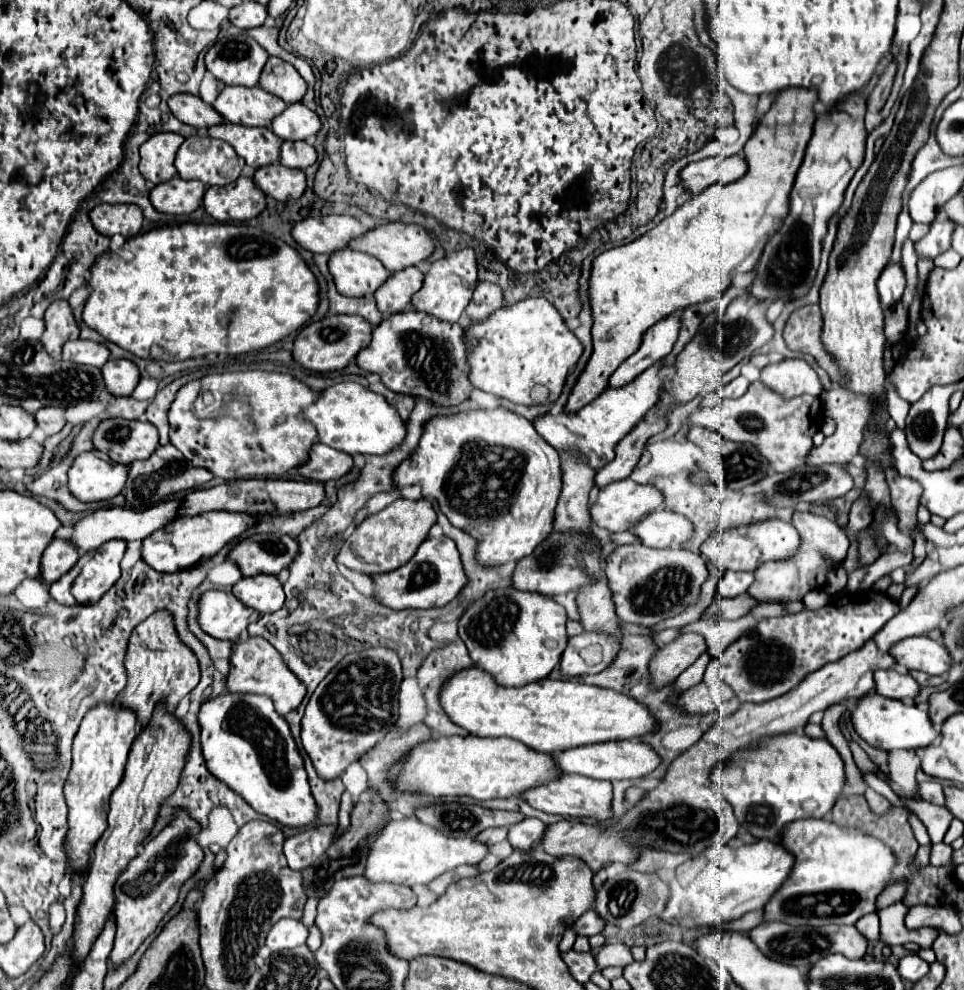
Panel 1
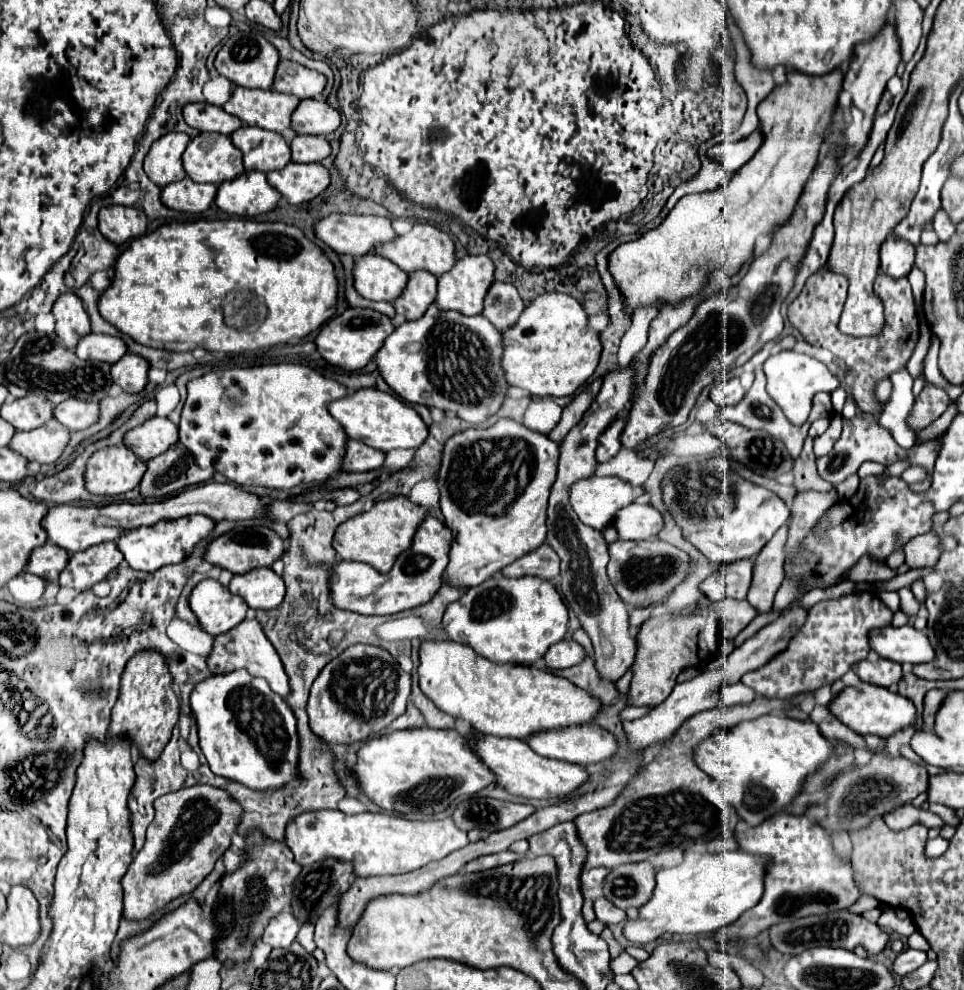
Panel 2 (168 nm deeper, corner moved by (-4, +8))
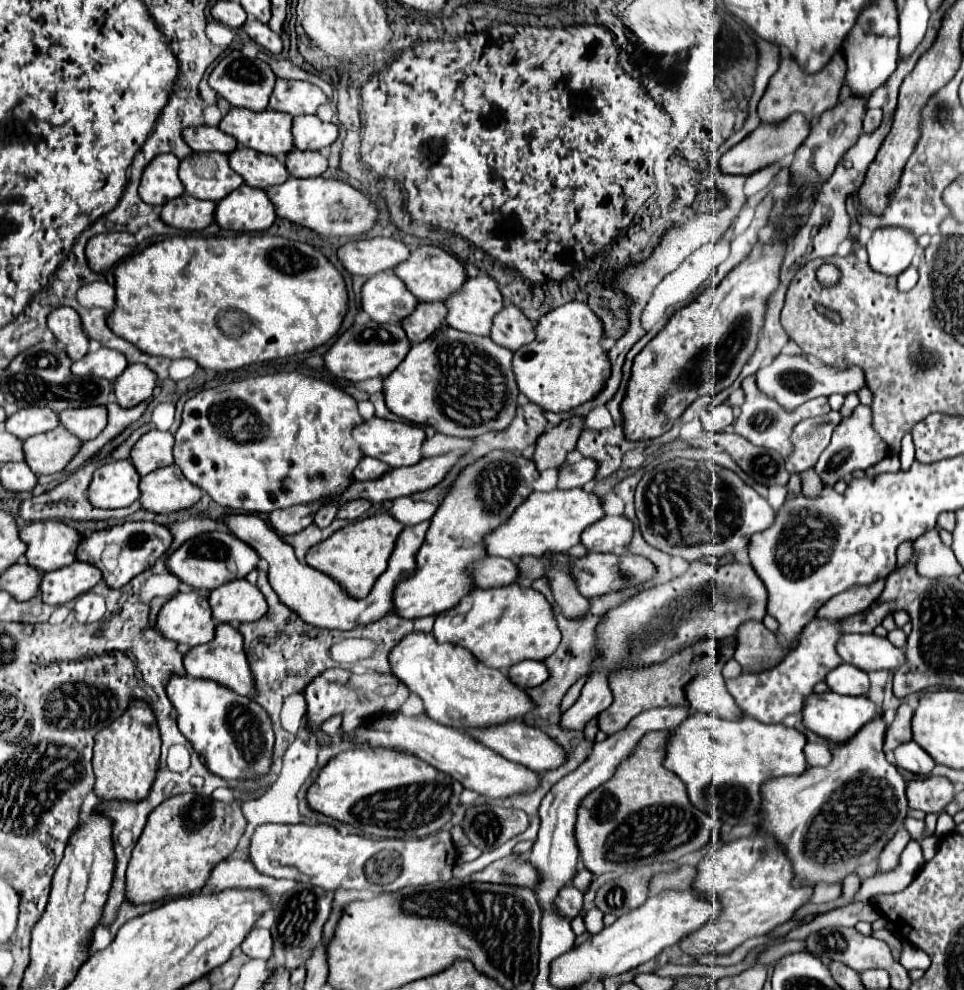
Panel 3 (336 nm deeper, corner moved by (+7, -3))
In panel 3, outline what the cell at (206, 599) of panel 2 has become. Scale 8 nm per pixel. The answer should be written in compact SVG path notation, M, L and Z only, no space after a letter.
M178 592L160 610L156 618L156 630L162 638L198 646L206 644L214 636L212 610L206 596L198 592Z

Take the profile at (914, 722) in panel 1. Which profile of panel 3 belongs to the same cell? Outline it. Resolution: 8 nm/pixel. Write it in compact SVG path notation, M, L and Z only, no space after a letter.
M824 692L824 694L810 694L802 708L802 722L808 730L814 734L826 738L828 742L842 744L850 740L864 724L878 718L876 706L866 696L840 696L836 692Z

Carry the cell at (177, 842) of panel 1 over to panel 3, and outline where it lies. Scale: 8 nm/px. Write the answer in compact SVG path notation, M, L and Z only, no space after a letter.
M178 794L174 798L164 800L148 816L146 828L140 840L136 842L136 848L132 850L132 860L126 872L128 900L144 904L144 902L156 902L160 898L178 898L186 894L196 894L206 884L212 868L234 852L244 830L246 830L246 818L242 814L242 806L238 800L220 802L210 796L198 796L198 794Z

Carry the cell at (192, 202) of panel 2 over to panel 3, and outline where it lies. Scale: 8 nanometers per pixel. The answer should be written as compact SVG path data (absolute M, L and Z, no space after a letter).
M188 194L174 198L162 206L162 220L182 230L204 230L214 222L214 204L196 200Z

